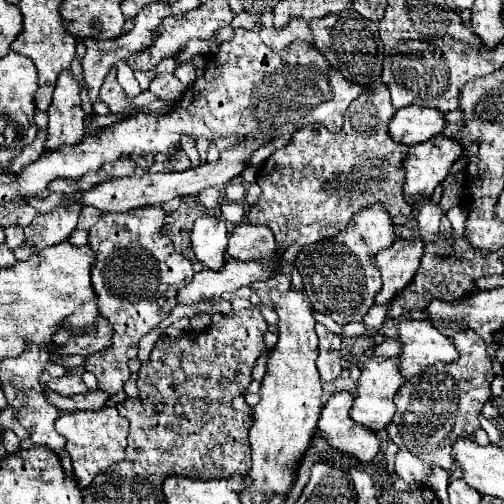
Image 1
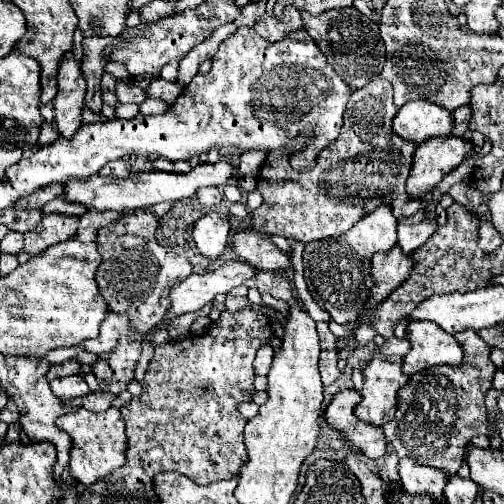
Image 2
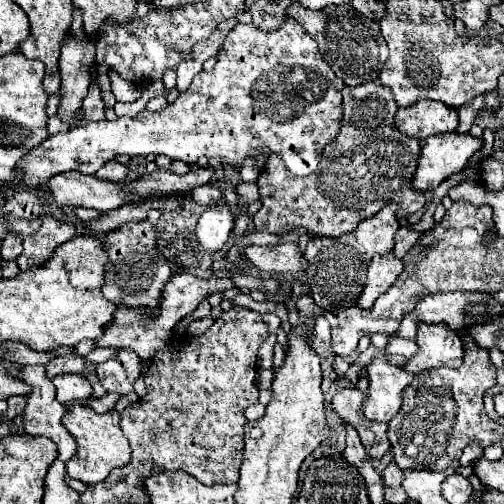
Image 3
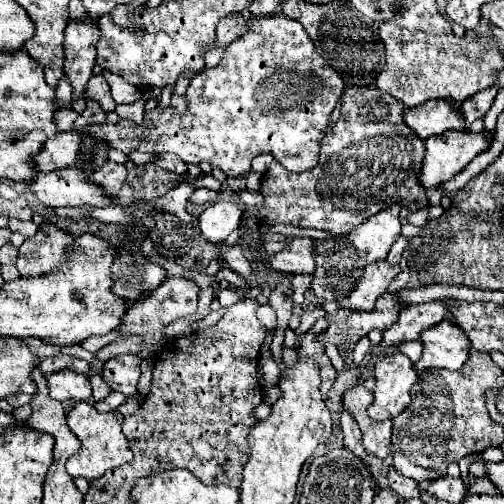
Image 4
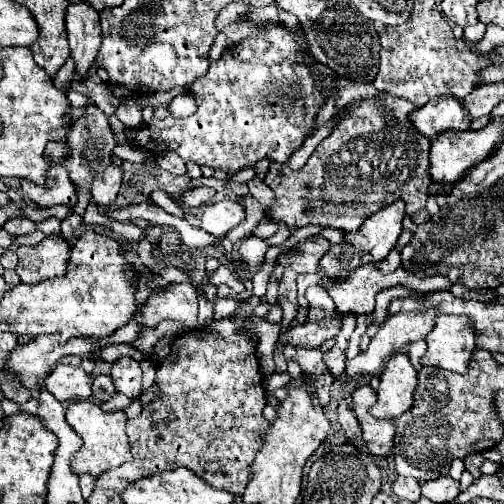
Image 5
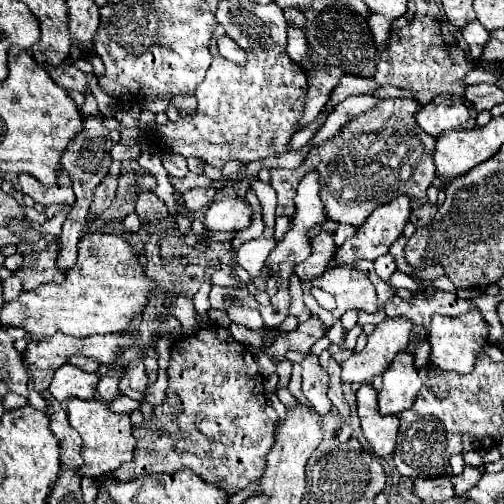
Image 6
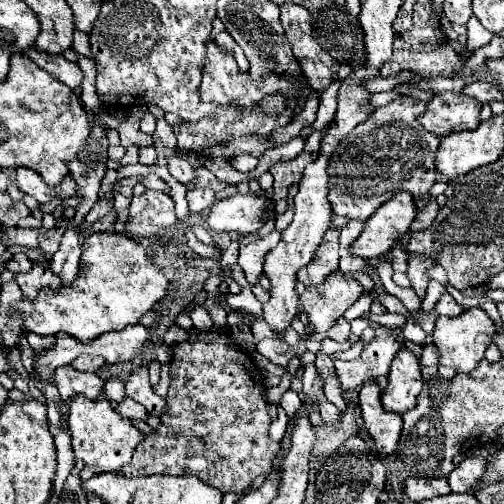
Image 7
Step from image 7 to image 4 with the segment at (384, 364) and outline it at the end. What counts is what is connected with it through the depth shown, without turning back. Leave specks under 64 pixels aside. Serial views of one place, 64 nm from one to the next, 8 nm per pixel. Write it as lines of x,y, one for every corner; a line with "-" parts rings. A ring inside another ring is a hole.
442,300
408,306
400,310
398,320
382,332
382,342
372,348
372,356
384,356
386,350
396,348
402,342
418,340
422,330
428,330
436,326
444,316
452,316

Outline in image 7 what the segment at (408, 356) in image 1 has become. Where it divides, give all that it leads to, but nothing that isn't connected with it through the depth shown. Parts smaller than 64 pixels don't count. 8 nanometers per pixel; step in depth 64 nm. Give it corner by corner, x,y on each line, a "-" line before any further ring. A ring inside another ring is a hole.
468,308
458,318
438,318
434,330
434,344
440,350
440,362
460,372
472,372
484,358
486,348
494,342
498,328
482,308

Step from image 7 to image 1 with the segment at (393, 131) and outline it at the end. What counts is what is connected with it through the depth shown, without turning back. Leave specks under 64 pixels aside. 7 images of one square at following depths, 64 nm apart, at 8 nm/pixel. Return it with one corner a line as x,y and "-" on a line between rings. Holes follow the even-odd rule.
374,80
366,86
366,92
362,92
348,106
348,112
344,114
344,126
336,136
332,136
326,128
300,128
300,132
294,132
290,144
272,152
270,158
260,166
256,182
262,188
262,194
260,200
248,210
248,222
256,226
268,226
274,232
278,246
306,246
336,236
348,226
354,214
376,202
380,202
392,216
410,216
414,206
404,200
402,192
402,168
410,146
394,142
388,134
388,122
394,114
396,108
390,100
390,88
382,80

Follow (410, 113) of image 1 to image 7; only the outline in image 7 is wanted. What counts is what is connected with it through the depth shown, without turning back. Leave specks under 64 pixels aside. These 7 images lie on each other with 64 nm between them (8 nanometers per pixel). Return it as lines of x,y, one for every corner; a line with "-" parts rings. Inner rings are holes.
442,92
428,102
428,110
420,116
420,124
438,136
474,130
480,124
480,108
482,104
472,96

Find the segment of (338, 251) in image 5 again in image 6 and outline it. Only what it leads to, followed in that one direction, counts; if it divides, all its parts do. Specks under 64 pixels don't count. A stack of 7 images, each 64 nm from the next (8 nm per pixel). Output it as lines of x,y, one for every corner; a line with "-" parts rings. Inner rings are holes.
396,196
392,202
376,208
376,212
372,212
368,216
368,220
358,228
356,236
348,238
338,250
336,250
336,266
342,264
350,264
358,258
366,258
366,260
376,260
382,254
388,254
388,248
396,242
396,238
404,232
406,222
410,220
412,214
412,206
410,206
410,198
408,196

